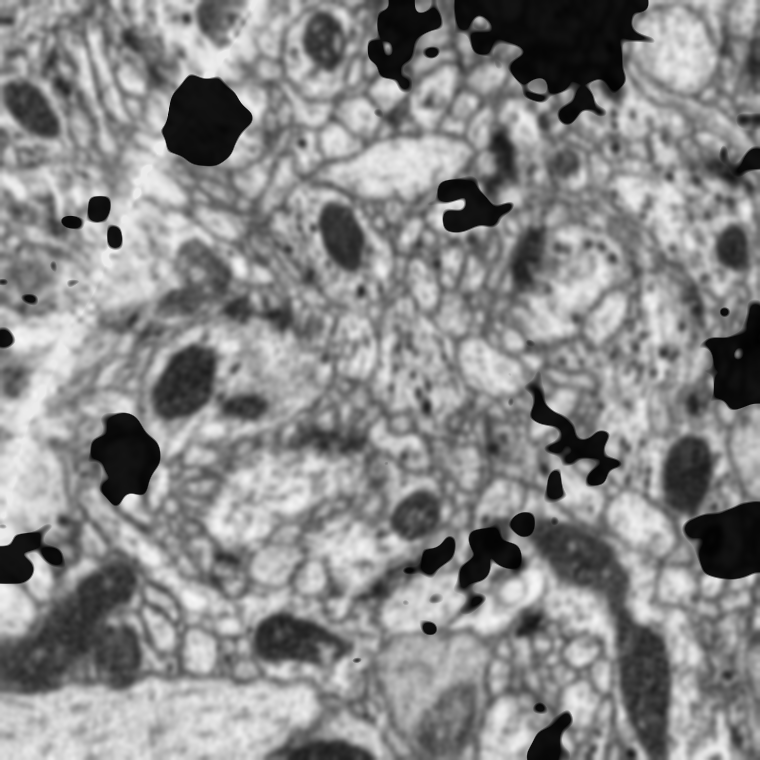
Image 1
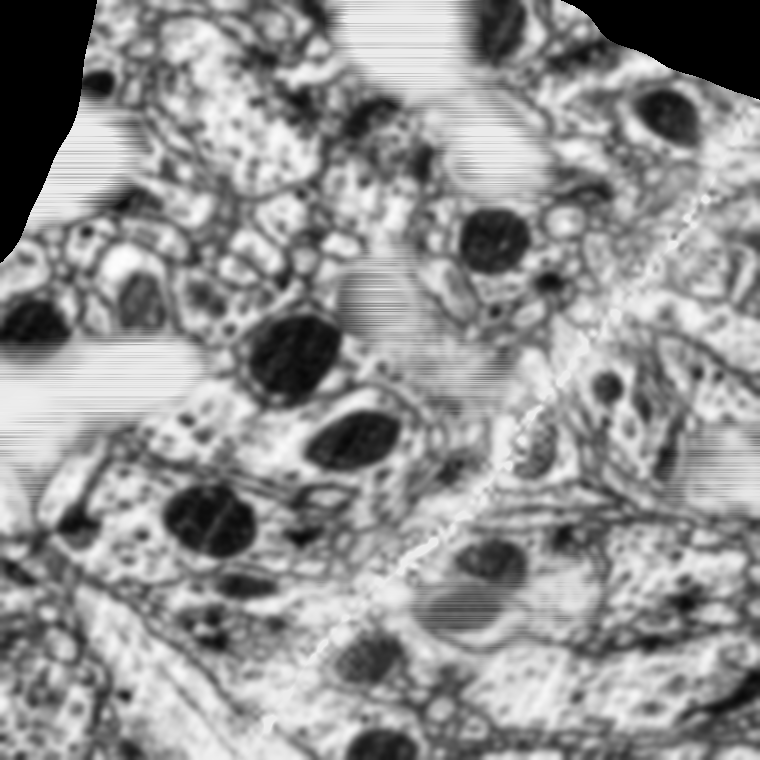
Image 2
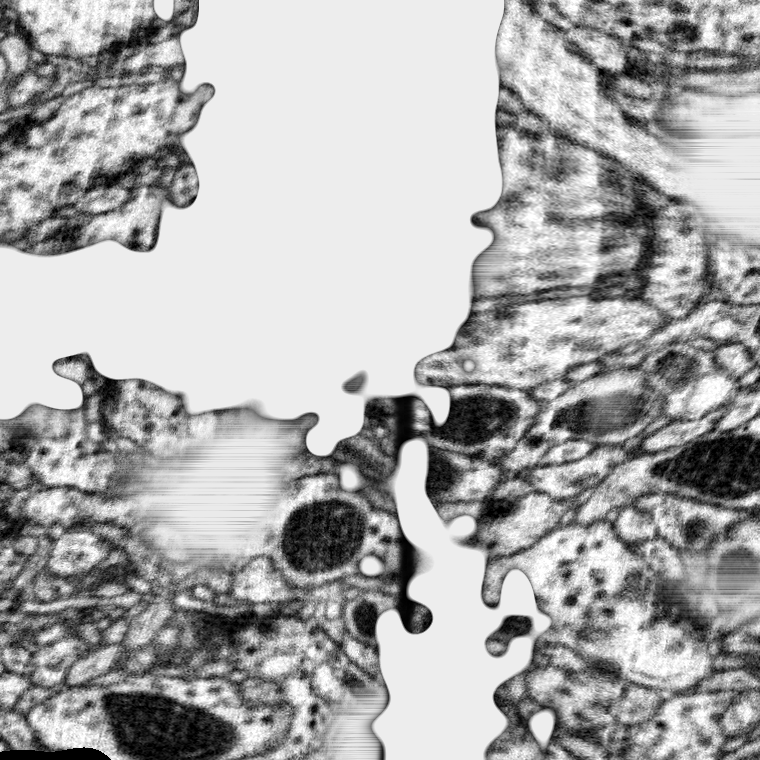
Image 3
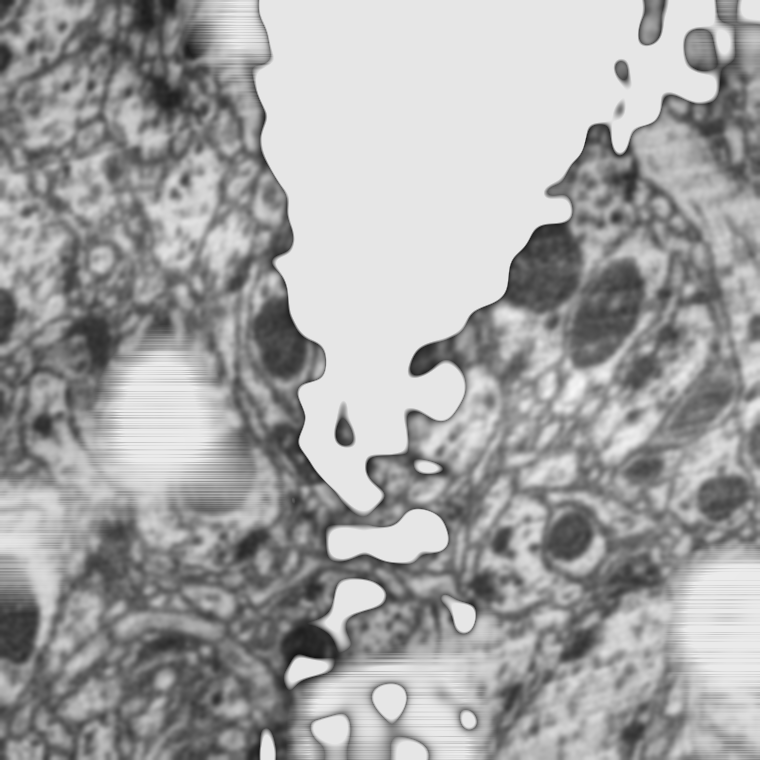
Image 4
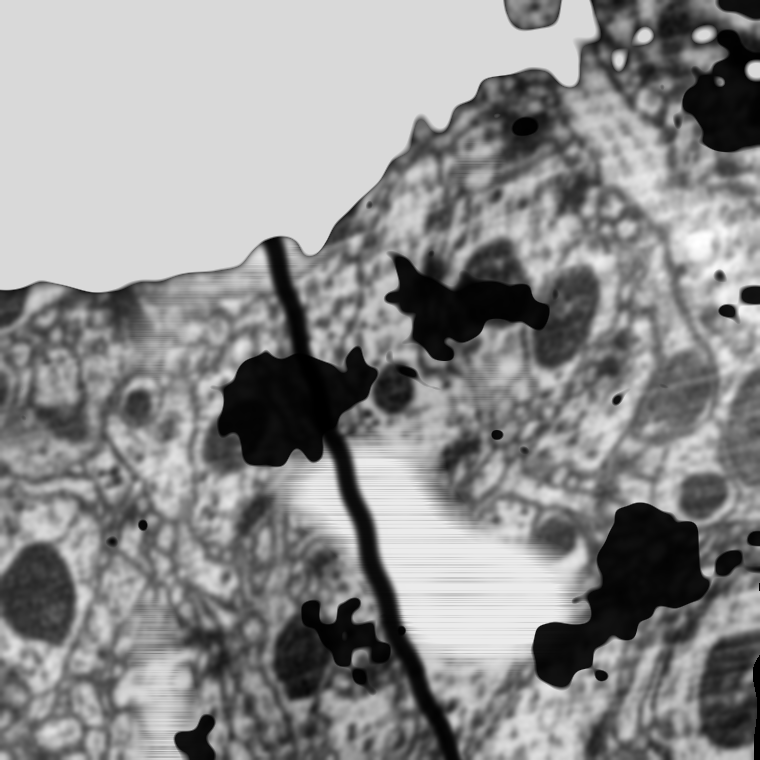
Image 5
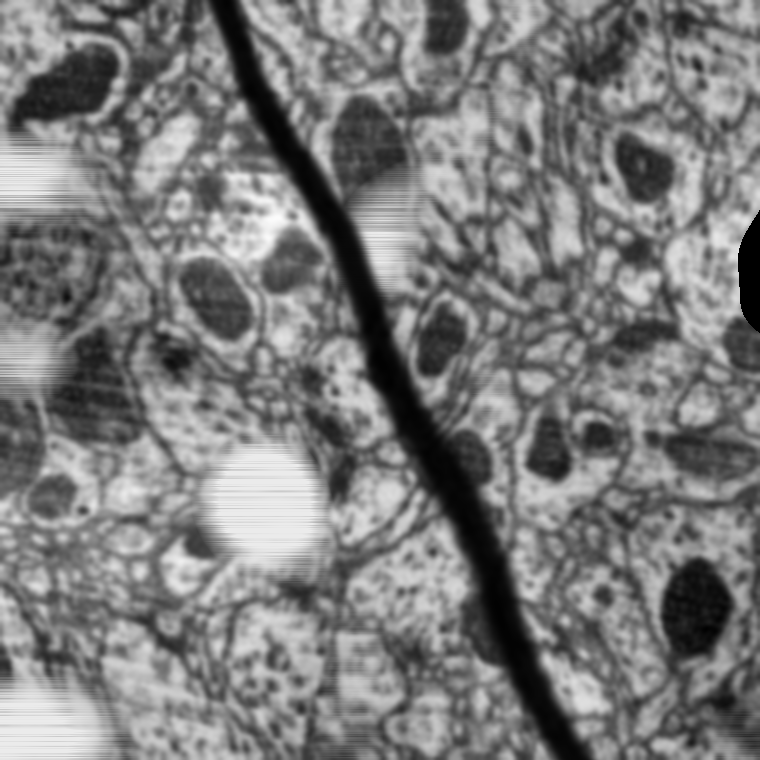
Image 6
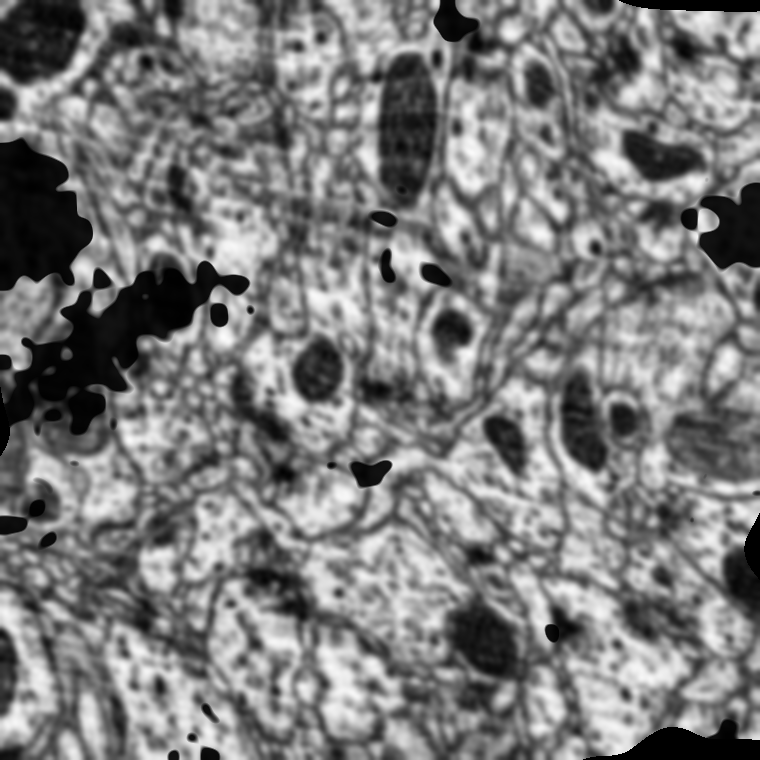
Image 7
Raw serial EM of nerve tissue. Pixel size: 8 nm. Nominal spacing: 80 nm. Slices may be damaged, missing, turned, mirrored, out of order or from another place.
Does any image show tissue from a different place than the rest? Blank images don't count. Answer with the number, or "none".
1

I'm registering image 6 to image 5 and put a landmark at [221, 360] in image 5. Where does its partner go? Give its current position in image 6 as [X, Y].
[511, 387]

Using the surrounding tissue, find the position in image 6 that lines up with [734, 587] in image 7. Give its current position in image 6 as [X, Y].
[673, 612]

